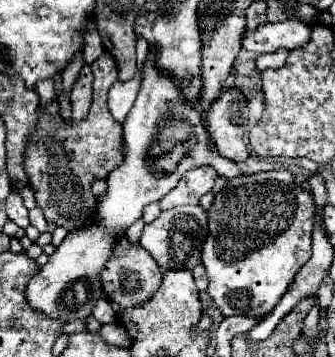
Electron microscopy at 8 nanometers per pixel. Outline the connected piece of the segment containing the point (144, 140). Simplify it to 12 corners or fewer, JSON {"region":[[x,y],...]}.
{"region":[[156,71],[122,123],[124,163],[94,223],[68,233],[26,287],[66,323],[102,297],[116,237],[188,169],[242,173],[200,109]]}

